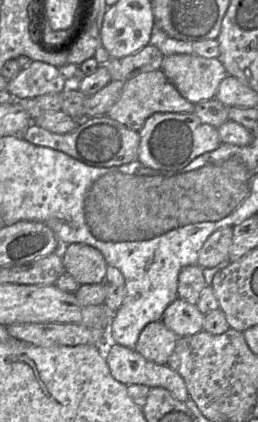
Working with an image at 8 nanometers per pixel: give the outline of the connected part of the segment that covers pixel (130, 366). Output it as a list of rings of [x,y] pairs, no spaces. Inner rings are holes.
[[[110,342],[105,347],[104,354],[110,373],[116,381],[126,386],[139,384],[150,388],[165,388],[177,400],[188,400],[184,380],[166,364],[156,364],[133,349]]]

